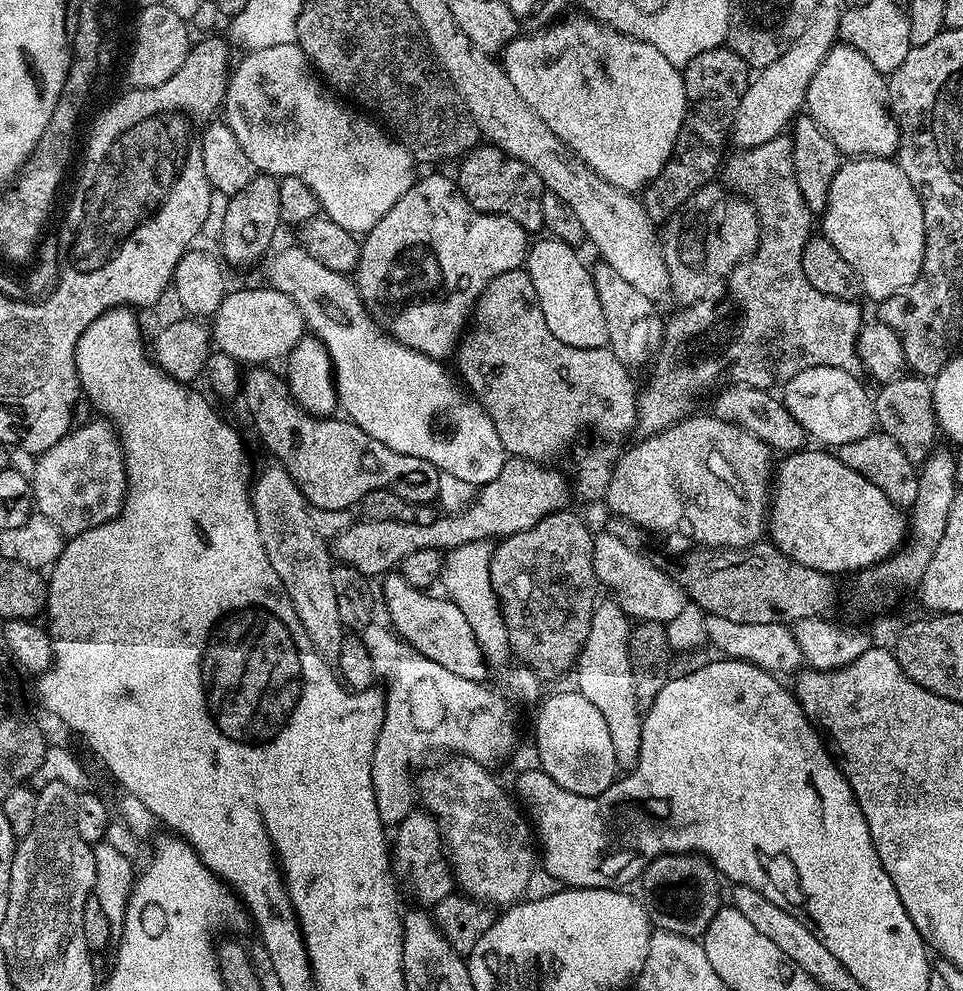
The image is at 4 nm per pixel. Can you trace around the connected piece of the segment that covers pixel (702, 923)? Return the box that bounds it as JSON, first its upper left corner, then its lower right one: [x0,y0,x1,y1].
[638,852,722,938]

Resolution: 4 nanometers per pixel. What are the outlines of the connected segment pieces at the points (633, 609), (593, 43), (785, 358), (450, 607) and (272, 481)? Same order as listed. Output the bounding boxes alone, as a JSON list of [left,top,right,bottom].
[[592,530,686,625],[502,14,690,193],[636,134,862,437],[383,574,490,681],[250,462,346,661]]

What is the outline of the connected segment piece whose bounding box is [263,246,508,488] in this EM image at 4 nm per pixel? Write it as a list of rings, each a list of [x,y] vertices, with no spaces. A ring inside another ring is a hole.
[[[303,246],[295,247],[282,249],[280,256],[273,255],[263,265],[264,276],[268,279],[265,281],[274,290],[294,298],[298,310],[302,310],[304,315],[307,331],[311,335],[313,332],[324,343],[323,345],[318,339],[305,336],[289,353],[286,360],[286,379],[293,399],[313,416],[329,417],[336,406],[337,396],[344,407],[343,415],[384,446],[400,454],[423,458],[441,472],[452,474],[477,488],[493,481],[502,470],[508,455],[494,429],[493,420],[481,404],[461,386],[453,373],[452,377],[443,368],[445,365],[441,361],[407,348],[402,342],[377,330],[364,306],[360,291],[345,273],[330,270],[330,266],[322,266],[322,262],[318,262],[318,258],[311,256]]]

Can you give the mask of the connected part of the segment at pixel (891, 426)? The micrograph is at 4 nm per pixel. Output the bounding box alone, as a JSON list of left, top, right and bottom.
[874,374,938,465]

